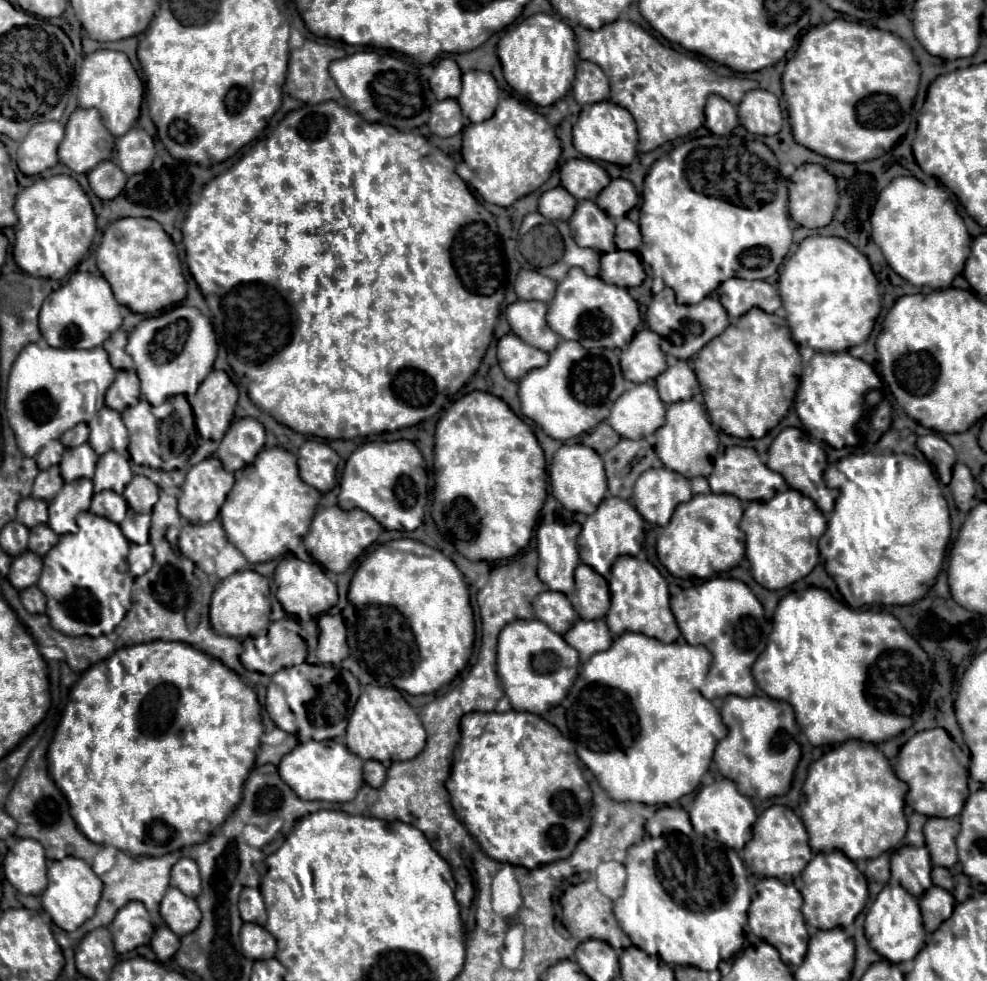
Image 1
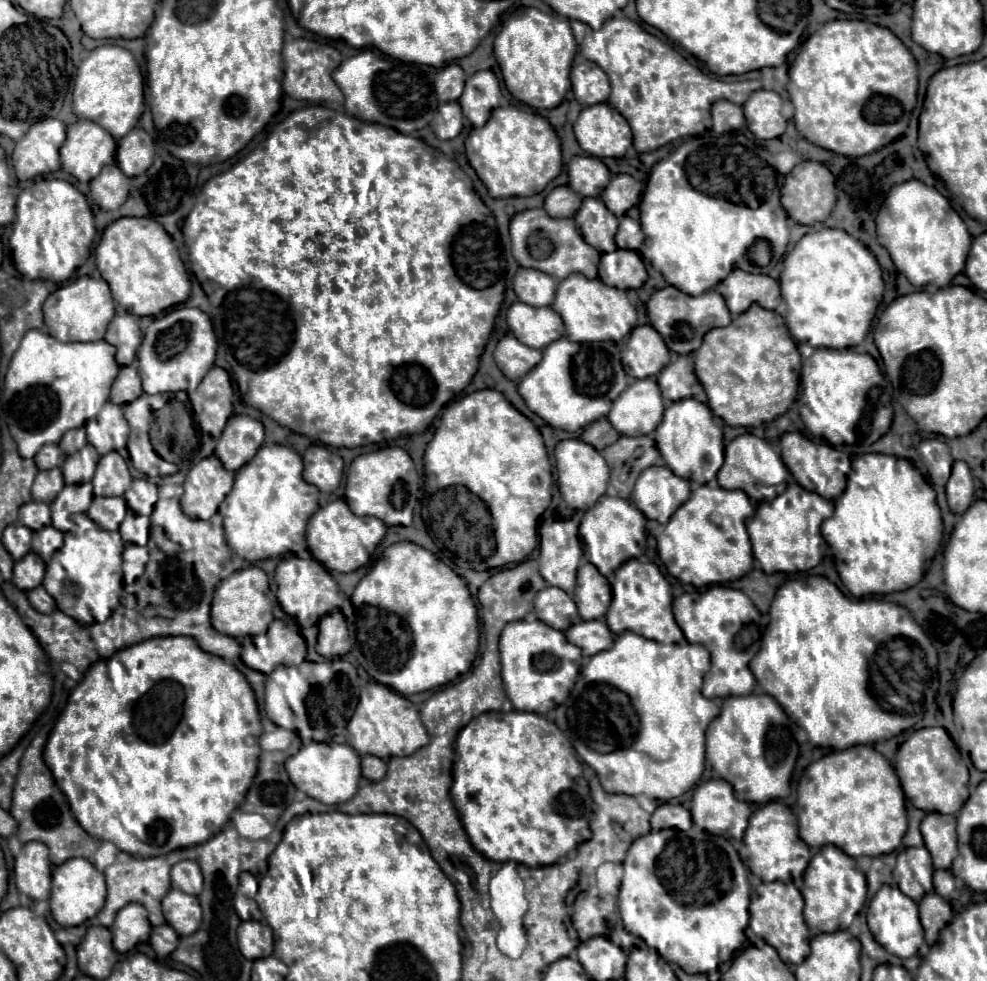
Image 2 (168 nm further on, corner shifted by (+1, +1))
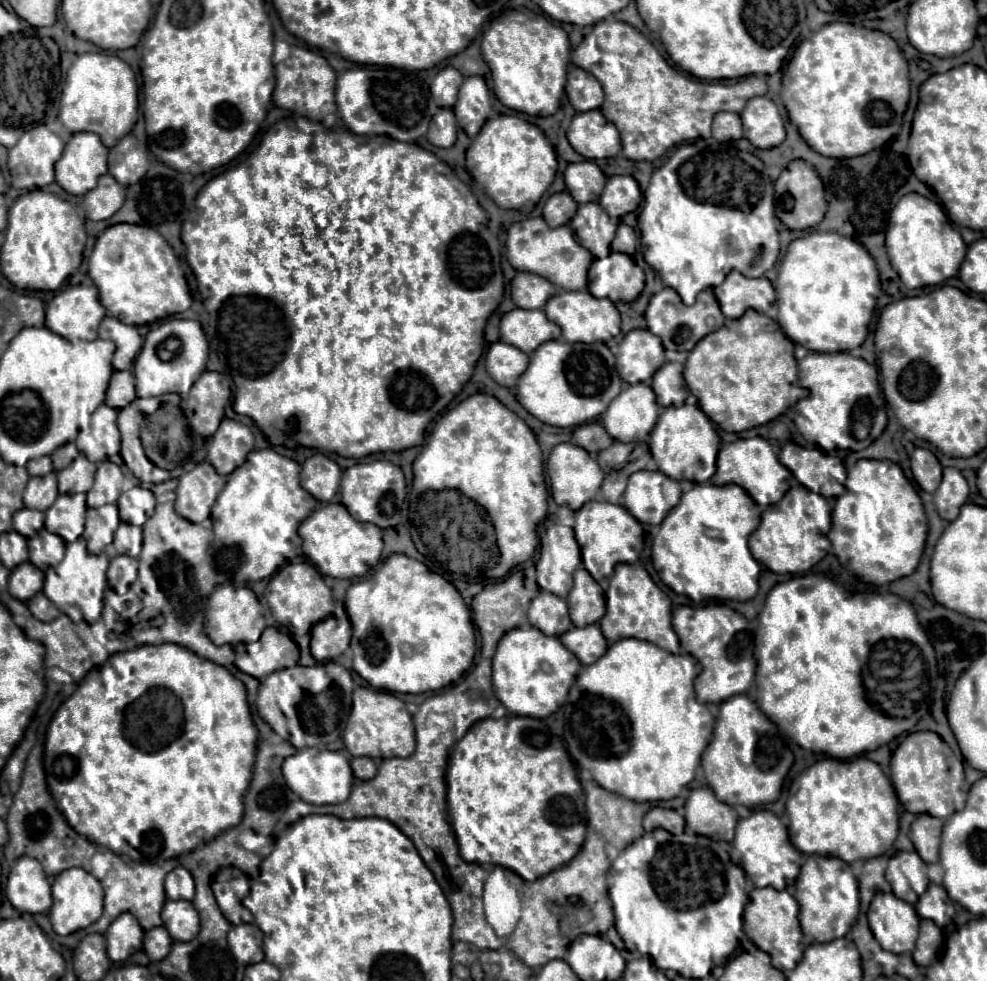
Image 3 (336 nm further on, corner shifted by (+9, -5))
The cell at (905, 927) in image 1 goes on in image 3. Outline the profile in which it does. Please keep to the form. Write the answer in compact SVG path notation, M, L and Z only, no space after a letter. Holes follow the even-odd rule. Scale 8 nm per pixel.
M876 893L866 915L868 915L870 931L876 937L876 941L880 943L882 949L886 949L890 953L896 953L896 955L912 951L912 947L916 943L916 935L918 935L920 917L918 917L918 913L914 911L914 907L910 903L900 901L892 893Z

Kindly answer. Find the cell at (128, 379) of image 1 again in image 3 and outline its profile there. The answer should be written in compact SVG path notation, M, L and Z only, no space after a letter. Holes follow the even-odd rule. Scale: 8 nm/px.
M114 371L106 391L106 405L114 409L122 409L134 399L136 399L134 375L130 371Z

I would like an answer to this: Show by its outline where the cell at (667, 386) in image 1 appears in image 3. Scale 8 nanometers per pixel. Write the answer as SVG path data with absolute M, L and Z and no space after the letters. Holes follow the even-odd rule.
M664 363L664 367L656 371L656 375L652 377L652 391L656 393L658 405L684 405L690 391L684 383L682 371L682 363Z

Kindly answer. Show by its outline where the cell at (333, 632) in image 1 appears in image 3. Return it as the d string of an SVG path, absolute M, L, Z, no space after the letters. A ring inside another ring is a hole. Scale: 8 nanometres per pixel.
M328 617L312 627L310 651L318 663L342 655L348 645L350 645L350 625L338 623L336 617Z

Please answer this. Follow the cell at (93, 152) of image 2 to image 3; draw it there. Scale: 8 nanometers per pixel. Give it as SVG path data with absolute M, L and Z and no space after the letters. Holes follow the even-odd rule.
M76 133L68 139L64 147L64 155L56 161L56 183L70 195L84 195L92 187L100 175L108 173L108 149L102 145L96 133Z

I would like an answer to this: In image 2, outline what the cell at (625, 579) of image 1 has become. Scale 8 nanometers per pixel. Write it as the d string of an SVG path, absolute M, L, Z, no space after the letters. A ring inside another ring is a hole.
M638 559L626 561L614 573L612 583L612 605L606 613L606 623L612 633L632 631L636 635L660 641L660 643L686 643L682 629L674 621L672 613L672 591L654 563L642 563Z

